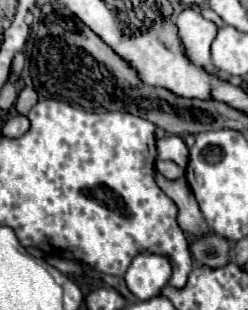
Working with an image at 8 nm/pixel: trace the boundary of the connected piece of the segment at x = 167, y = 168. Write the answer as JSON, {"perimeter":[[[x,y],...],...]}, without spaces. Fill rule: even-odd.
{"perimeter":[[[157,161],[157,167],[167,179],[177,179],[179,175],[183,175],[183,169],[179,169],[173,161]]]}

